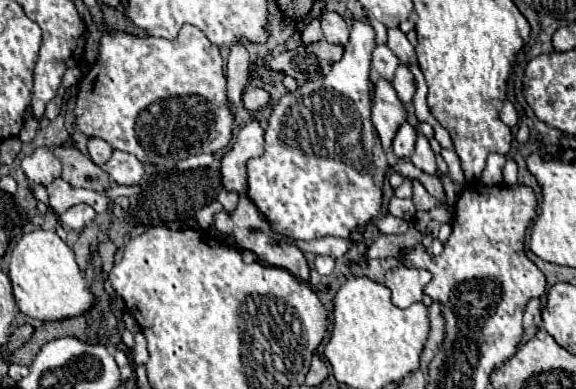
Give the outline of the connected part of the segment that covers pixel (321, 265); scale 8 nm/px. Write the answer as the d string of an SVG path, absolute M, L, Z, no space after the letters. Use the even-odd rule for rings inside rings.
M318 255L318 257L314 259L314 267L316 267L316 271L318 271L320 275L330 275L330 273L334 271L334 259L332 259L332 257L322 257L322 255Z

